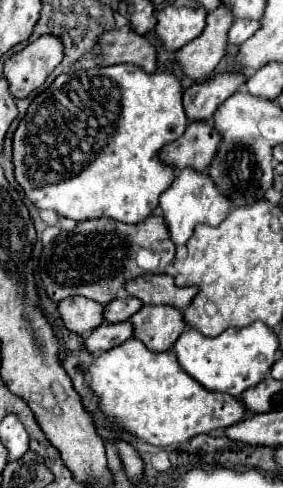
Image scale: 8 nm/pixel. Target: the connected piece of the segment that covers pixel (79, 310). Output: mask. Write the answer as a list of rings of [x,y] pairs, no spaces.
[[[65,298],[57,304],[65,328],[75,334],[85,334],[103,322],[103,306],[87,298]]]

